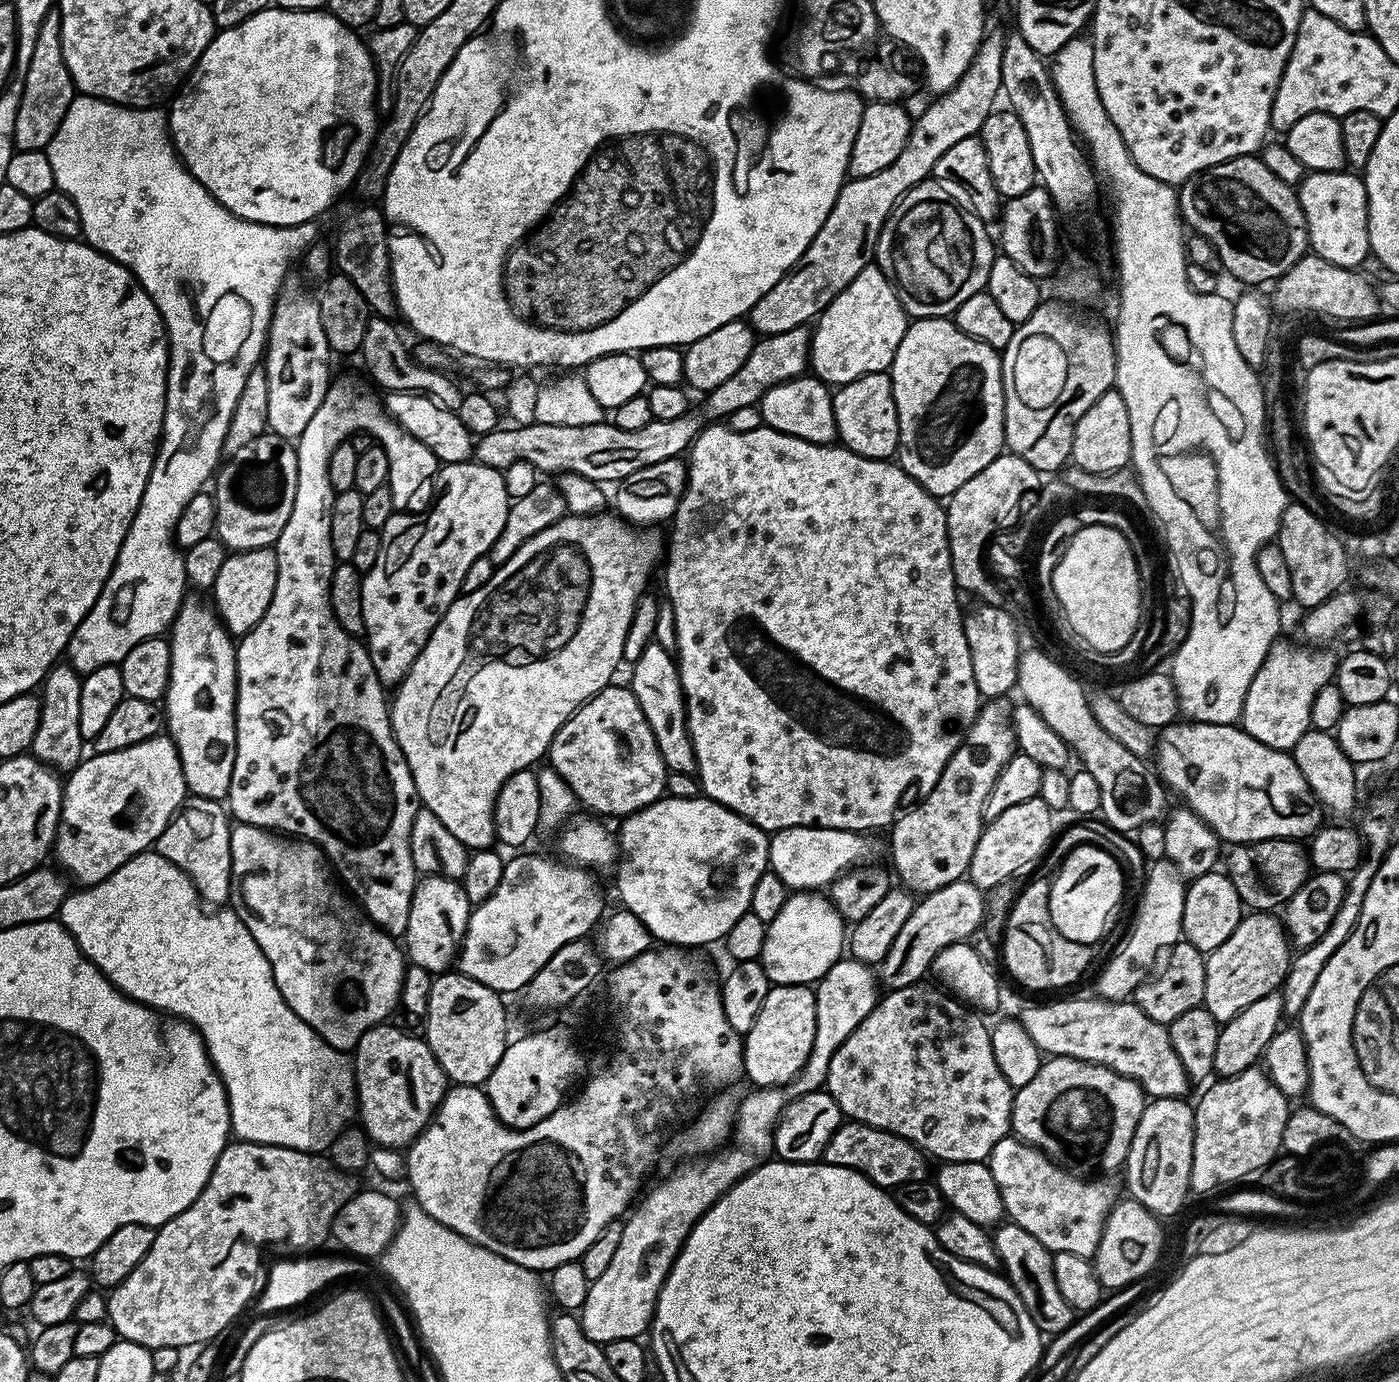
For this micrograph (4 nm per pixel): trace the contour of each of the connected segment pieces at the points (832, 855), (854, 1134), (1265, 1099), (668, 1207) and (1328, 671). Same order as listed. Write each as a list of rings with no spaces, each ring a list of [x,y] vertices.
[[[794,826],[771,833],[768,863],[790,890],[824,890],[833,880],[871,857],[871,852],[871,842],[859,832]]]
[[[855,1122],[841,1123],[840,1128],[834,1130],[834,1138],[826,1142],[822,1160],[825,1164],[858,1170],[863,1176],[870,1178],[870,1182],[885,1190],[895,1190],[906,1182],[918,1182],[929,1175],[929,1157],[915,1144],[911,1144],[906,1138],[896,1136],[893,1132]]]
[[[1263,1067],[1242,1070],[1237,1076],[1226,1076],[1209,1083],[1200,1101],[1195,1101],[1193,1170],[1189,1186],[1193,1193],[1206,1194],[1222,1186],[1232,1184],[1252,1173],[1259,1173],[1276,1160],[1282,1148],[1283,1134],[1290,1111],[1289,1097],[1274,1086]]]
[[[842,958],[834,966],[830,966],[830,970],[826,970],[826,974],[814,988],[816,1029],[814,1030],[814,1046],[810,1052],[810,1058],[806,1060],[806,1066],[802,1066],[799,1074],[783,1088],[752,1090],[745,1100],[739,1101],[736,1110],[736,1123],[732,1129],[730,1142],[725,1143],[719,1151],[709,1155],[707,1159],[693,1159],[696,1160],[693,1164],[684,1164],[677,1172],[670,1173],[668,1180],[662,1181],[644,1201],[641,1199],[631,1209],[630,1215],[623,1221],[622,1238],[618,1241],[618,1250],[614,1250],[614,1258],[610,1262],[610,1267],[597,1280],[589,1283],[586,1302],[584,1307],[579,1309],[578,1319],[586,1338],[603,1346],[618,1338],[635,1340],[643,1337],[643,1332],[645,1335],[651,1329],[652,1315],[656,1312],[656,1299],[660,1288],[666,1282],[668,1271],[672,1269],[672,1263],[676,1261],[676,1256],[682,1250],[690,1230],[699,1222],[702,1214],[706,1214],[706,1210],[710,1210],[710,1206],[714,1206],[714,1202],[718,1202],[718,1198],[722,1198],[722,1194],[730,1191],[746,1174],[750,1174],[758,1166],[768,1163],[774,1152],[772,1146],[774,1130],[788,1101],[796,1100],[802,1094],[821,1091],[827,1085],[830,1058],[834,1058],[838,1046],[842,1046],[842,1042],[846,1042],[846,1038],[850,1038],[850,1034],[854,1034],[856,1027],[876,1009],[878,999],[876,984],[878,988],[878,976],[873,965],[863,964],[851,958]]]
[[[1278,638],[1270,646],[1250,690],[1246,690],[1246,702],[1242,706],[1239,723],[1246,734],[1262,746],[1270,746],[1279,752],[1288,752],[1312,727],[1310,710],[1318,692],[1333,683],[1338,663],[1337,653],[1324,646],[1291,644],[1285,638]]]

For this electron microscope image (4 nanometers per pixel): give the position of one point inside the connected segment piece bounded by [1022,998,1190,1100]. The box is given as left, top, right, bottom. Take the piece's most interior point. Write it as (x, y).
(1114, 1033)

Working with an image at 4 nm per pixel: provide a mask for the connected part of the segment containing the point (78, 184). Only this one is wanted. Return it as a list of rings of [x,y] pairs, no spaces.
[[[77,94],[70,102],[66,110],[66,118],[58,126],[54,138],[46,149],[50,158],[50,166],[54,170],[56,188],[64,192],[78,206],[78,218],[80,219],[80,231],[83,239],[95,251],[106,254],[109,260],[118,262],[126,270],[130,270],[133,281],[140,285],[140,291],[145,292],[149,300],[154,302],[156,314],[162,318],[164,329],[168,331],[168,385],[166,386],[166,410],[164,411],[164,430],[160,437],[160,443],[156,450],[156,457],[150,470],[150,478],[146,482],[146,490],[142,490],[142,502],[130,522],[130,530],[122,542],[122,550],[118,550],[118,558],[110,570],[110,578],[106,578],[102,594],[98,602],[82,618],[82,622],[74,630],[66,649],[67,663],[71,664],[75,672],[87,674],[98,670],[107,664],[119,665],[121,660],[138,646],[138,642],[149,640],[155,636],[164,636],[171,629],[174,618],[178,614],[180,605],[185,603],[184,588],[189,587],[186,578],[186,566],[184,554],[177,548],[175,542],[176,523],[182,518],[182,510],[186,510],[186,502],[194,498],[194,494],[205,491],[204,484],[213,479],[217,471],[218,463],[223,453],[223,440],[226,438],[227,427],[230,426],[231,415],[238,403],[239,394],[246,383],[247,375],[253,367],[261,363],[268,338],[268,327],[272,321],[272,312],[276,309],[276,296],[280,293],[285,280],[289,277],[288,266],[296,259],[303,257],[304,253],[317,243],[316,220],[302,222],[294,226],[270,226],[259,224],[238,218],[226,206],[219,204],[184,167],[176,150],[172,146],[172,137],[168,134],[168,118],[159,107],[129,108],[126,104],[112,104],[109,100],[100,100],[96,96]]]

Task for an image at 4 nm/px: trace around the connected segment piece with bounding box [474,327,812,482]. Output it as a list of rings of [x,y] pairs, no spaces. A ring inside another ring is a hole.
[[[807,327],[786,330],[786,334],[774,334],[757,339],[750,358],[722,386],[703,397],[700,412],[689,410],[682,418],[651,420],[642,430],[622,430],[617,424],[605,422],[594,426],[501,426],[490,434],[479,437],[474,444],[475,463],[491,468],[509,470],[515,464],[533,464],[540,472],[559,474],[573,472],[590,480],[605,482],[624,480],[634,470],[654,466],[654,462],[666,462],[683,457],[705,428],[706,421],[720,422],[742,406],[759,405],[766,390],[796,376],[805,375],[812,355],[812,333]]]

